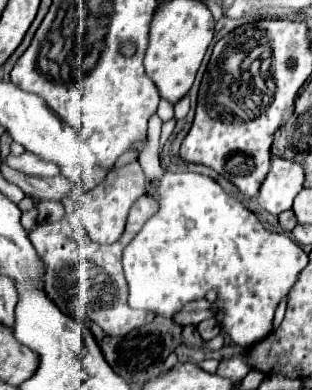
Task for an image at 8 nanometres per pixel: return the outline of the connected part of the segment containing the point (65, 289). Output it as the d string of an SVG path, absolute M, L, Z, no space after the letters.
M142 195L130 209L126 231L112 245L92 243L86 231L72 229L62 221L38 225L36 229L30 231L30 241L34 249L38 251L40 259L48 263L44 291L50 295L50 299L58 305L62 313L78 321L92 319L108 335L128 335L130 331L144 327L154 319L154 313L150 311L136 311L128 307L126 303L128 287L126 287L126 279L122 275L122 263L120 263L122 249L142 229L142 225L146 223L146 219L150 219L154 209L158 209L154 207L154 199L150 199L148 195Z

